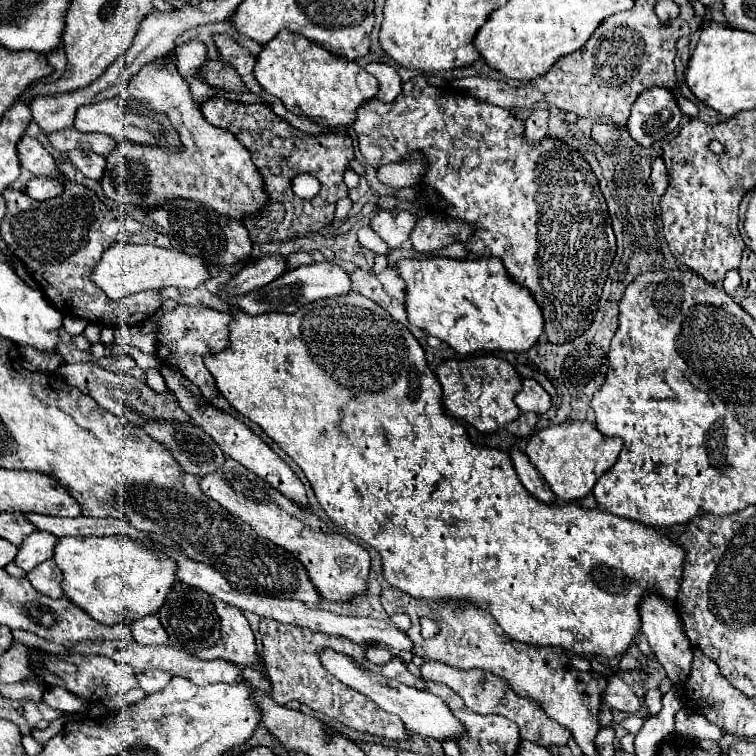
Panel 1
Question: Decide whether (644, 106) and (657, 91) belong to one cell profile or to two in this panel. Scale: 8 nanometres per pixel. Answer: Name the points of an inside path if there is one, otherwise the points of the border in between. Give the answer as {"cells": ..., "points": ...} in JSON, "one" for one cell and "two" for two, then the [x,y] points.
{"cells":"one","points":[[657,107]]}

